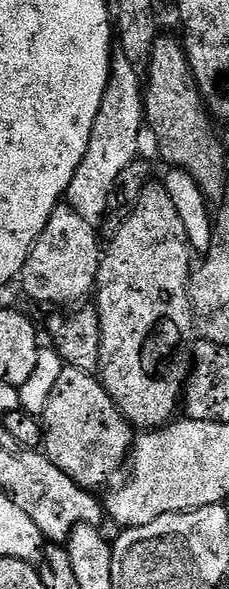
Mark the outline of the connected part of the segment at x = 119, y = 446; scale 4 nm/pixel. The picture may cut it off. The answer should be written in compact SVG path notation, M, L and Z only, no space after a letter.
M65 366L62 374L58 374L58 382L54 382L54 390L50 390L50 398L46 402L42 413L42 427L44 429L44 443L42 451L62 474L70 477L74 483L81 484L89 490L97 490L103 484L111 485L120 467L125 467L134 443L134 428L128 423L122 413L116 409L116 403L110 398L103 384L91 372L84 372L80 368Z

